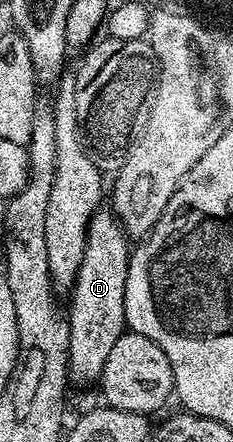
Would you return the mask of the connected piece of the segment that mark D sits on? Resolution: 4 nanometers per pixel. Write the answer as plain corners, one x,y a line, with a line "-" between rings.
100,208
91,217
87,228
85,259
77,271
74,289
70,290
71,313
66,318
69,323
69,363
67,371
72,382
98,382
103,375
105,359
113,351
113,343
121,339
127,329
125,319
125,279
133,252
123,224
110,208

